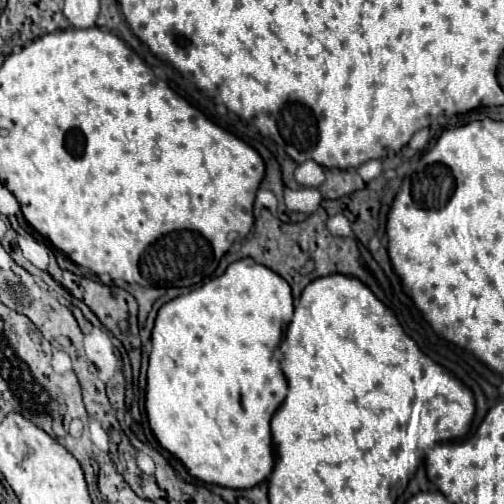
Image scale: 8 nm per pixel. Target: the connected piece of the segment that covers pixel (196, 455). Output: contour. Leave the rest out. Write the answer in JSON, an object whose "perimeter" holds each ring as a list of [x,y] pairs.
{"perimeter":[[[251,257],[239,259],[231,263],[221,277],[211,279],[199,289],[193,289],[187,295],[179,295],[165,303],[155,319],[155,327],[151,331],[151,353],[149,353],[149,367],[147,367],[147,389],[145,389],[145,413],[149,421],[149,429],[159,441],[159,445],[169,451],[173,457],[177,457],[187,473],[199,481],[221,485],[221,487],[231,487],[231,489],[251,489],[257,483],[265,481],[273,469],[273,447],[271,447],[271,431],[269,431],[269,421],[271,415],[277,411],[277,407],[283,403],[287,395],[287,381],[283,377],[279,359],[281,359],[281,331],[283,327],[291,321],[293,317],[293,297],[291,297],[291,287],[287,285],[285,279],[279,279],[271,269],[255,263]]]}

